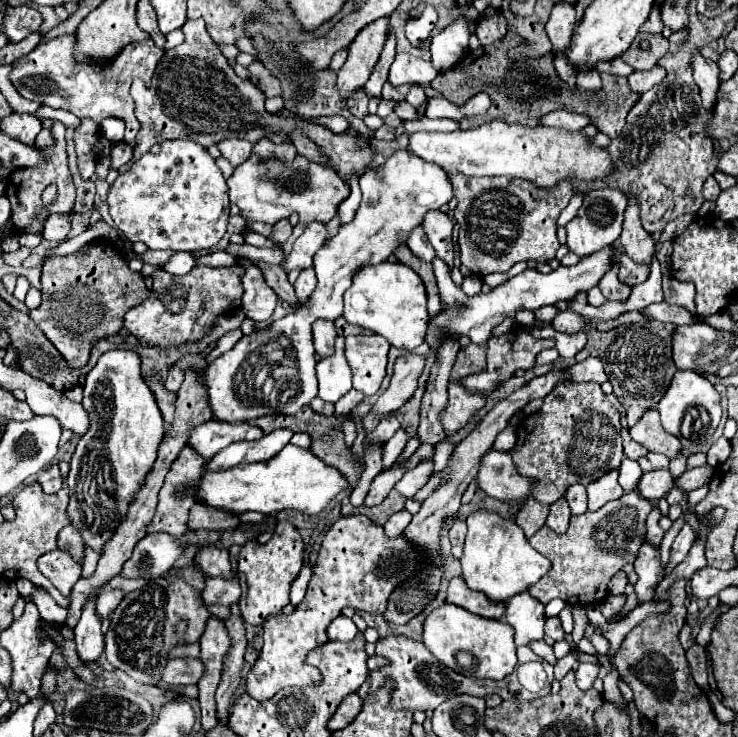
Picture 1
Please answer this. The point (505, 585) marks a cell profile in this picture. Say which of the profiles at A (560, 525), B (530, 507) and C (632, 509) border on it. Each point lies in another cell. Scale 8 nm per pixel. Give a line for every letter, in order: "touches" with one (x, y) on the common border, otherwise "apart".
A: apart
B: touches (521, 528)
C: touches (545, 556)

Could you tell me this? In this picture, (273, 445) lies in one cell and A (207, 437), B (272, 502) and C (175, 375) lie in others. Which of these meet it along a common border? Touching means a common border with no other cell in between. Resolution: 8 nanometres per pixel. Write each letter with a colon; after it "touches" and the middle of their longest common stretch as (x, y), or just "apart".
A: touches (232, 442)
B: touches (247, 463)
C: apart

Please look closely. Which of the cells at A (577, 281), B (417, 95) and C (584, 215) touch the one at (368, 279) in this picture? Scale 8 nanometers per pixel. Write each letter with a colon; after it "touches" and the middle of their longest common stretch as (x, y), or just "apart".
A: touches (426, 328)
B: apart
C: apart

